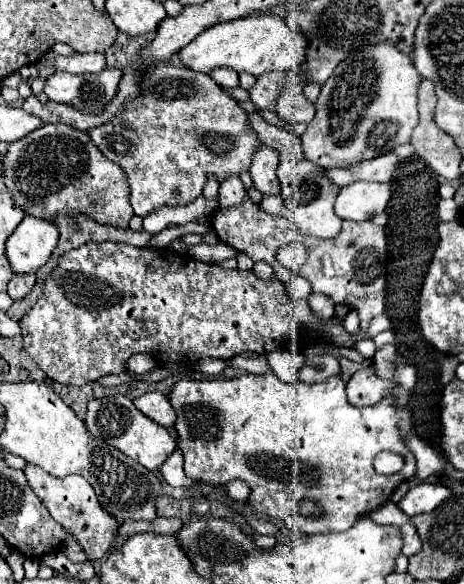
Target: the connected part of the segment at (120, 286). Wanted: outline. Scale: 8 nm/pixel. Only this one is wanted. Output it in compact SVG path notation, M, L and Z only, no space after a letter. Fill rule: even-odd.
M88 241L58 259L58 265L44 281L44 291L36 305L20 319L20 331L24 349L50 379L66 385L86 385L98 381L104 375L124 373L126 361L136 353L150 353L162 363L200 361L210 357L232 359L246 351L270 353L278 349L280 341L292 333L294 323L302 323L308 329L310 325L326 327L332 333L332 343L340 347L352 347L356 341L373 339L380 331L392 329L390 317L380 315L370 323L366 333L358 331L348 335L342 327L342 321L330 319L328 323L320 323L306 301L292 303L282 293L280 279L260 281L252 271L226 271L220 265L208 265L172 249L142 249L114 241Z

